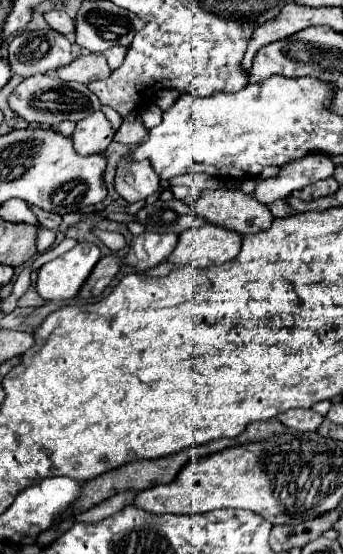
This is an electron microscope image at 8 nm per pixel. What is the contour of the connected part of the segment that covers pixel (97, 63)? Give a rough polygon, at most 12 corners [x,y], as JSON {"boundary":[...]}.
{"boundary":[[87,53],[55,71],[63,81],[91,83],[111,73],[103,55]]}

